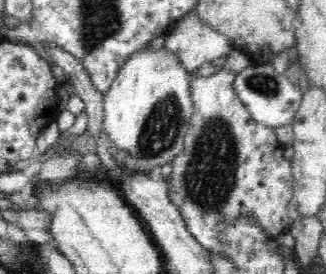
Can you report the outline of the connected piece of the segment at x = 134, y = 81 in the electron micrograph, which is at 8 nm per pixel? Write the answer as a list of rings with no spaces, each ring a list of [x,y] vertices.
[[[146,45],[129,58],[109,90],[105,91],[101,129],[106,140],[113,144],[115,152],[127,152],[125,169],[128,172],[152,175],[183,151],[190,117],[194,111],[189,91],[190,80],[189,73],[181,67],[177,57],[170,55],[164,46],[159,50],[147,50]]]

